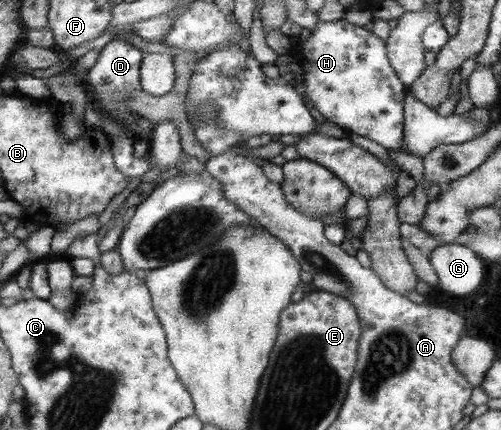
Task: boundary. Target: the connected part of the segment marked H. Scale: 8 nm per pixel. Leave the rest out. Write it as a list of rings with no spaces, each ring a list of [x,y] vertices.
[[[341,18],[337,21],[319,21],[312,34],[303,42],[300,52],[302,60],[303,78],[305,78],[305,99],[309,99],[315,107],[315,115],[323,117],[331,123],[347,130],[351,134],[359,135],[375,141],[385,149],[405,152],[403,145],[406,141],[405,133],[405,102],[409,91],[395,70],[389,65],[385,41],[375,37],[373,33],[365,31],[363,27],[347,23]]]

